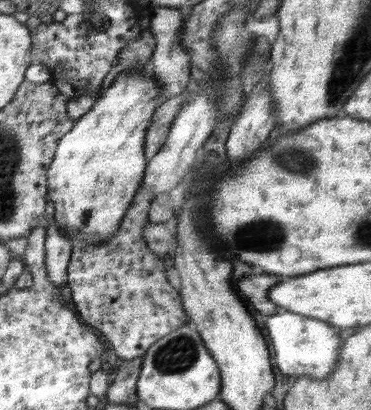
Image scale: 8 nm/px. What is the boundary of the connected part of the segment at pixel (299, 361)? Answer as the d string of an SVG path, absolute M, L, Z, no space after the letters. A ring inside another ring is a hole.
M284 309L266 319L266 331L274 349L276 367L283 374L296 376L312 376L312 378L326 378L332 374L338 357L340 357L340 339L338 339L338 327L328 325L320 319L304 317L304 315L292 313Z

